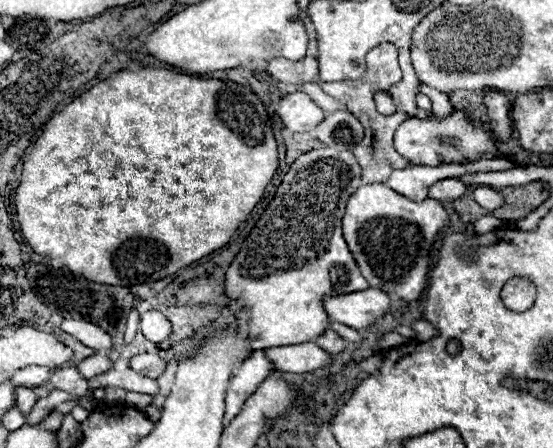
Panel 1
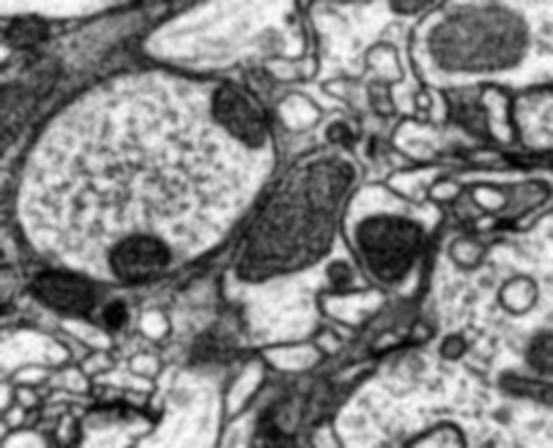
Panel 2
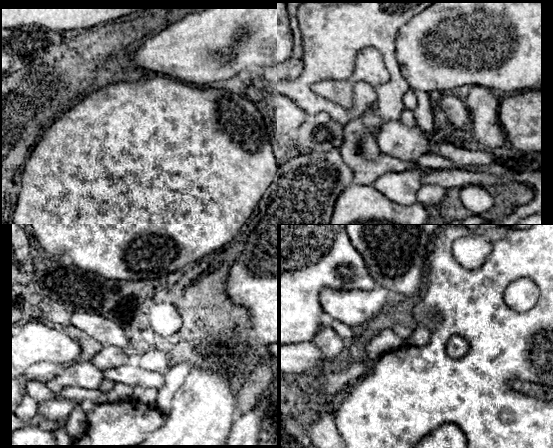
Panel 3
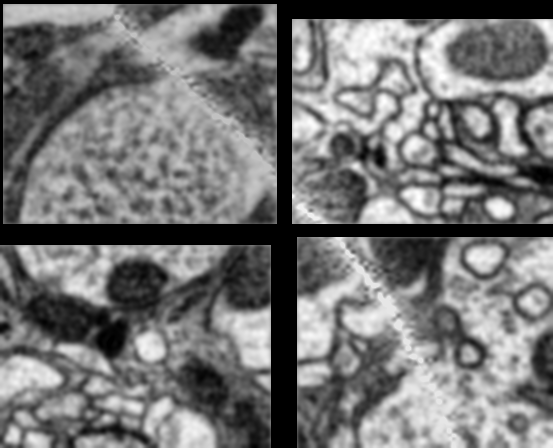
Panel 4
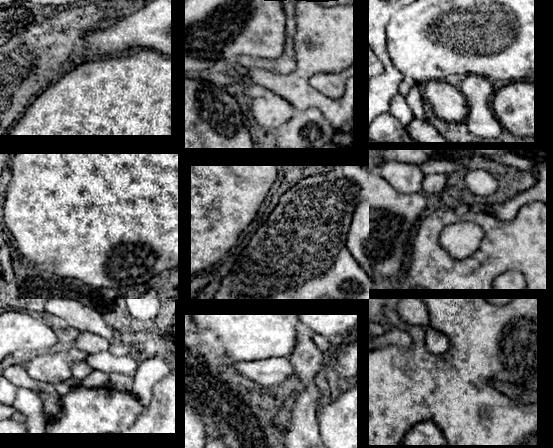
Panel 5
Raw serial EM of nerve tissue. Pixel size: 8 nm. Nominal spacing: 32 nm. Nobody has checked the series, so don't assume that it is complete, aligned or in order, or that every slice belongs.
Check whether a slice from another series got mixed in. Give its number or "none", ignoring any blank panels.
none

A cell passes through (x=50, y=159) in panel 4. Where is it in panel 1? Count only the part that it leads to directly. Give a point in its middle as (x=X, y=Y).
(x=149, y=171)

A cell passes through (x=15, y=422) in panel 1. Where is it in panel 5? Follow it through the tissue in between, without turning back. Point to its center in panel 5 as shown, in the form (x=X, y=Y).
(x=5, y=391)

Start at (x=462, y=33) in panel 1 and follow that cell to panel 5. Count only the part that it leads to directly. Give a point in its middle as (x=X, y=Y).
(x=516, y=26)

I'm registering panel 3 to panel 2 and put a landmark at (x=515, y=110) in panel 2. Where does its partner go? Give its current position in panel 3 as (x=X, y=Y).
(x=503, y=112)

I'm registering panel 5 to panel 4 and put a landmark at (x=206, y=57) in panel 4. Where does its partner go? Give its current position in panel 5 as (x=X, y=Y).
(x=192, y=56)

